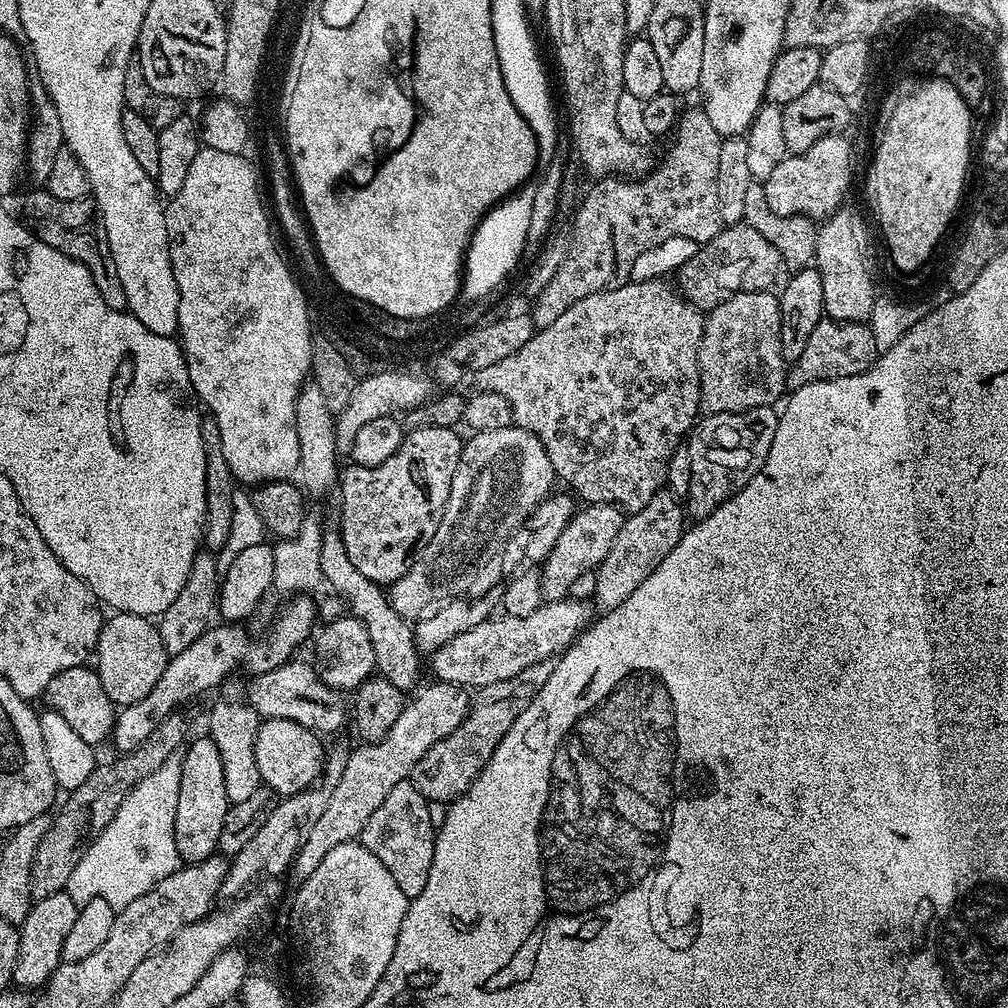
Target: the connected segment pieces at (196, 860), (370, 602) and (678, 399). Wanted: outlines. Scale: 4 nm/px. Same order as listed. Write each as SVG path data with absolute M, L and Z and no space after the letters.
M201 736L201 740L193 739L183 749L180 761L182 786L178 786L178 810L174 814L174 846L178 846L184 864L201 864L206 858L217 855L218 834L222 834L222 822L226 822L230 807L226 778L222 774L222 756L211 736Z
M332 530L330 533L327 531L322 542L322 557L319 559L321 577L326 584L327 582L330 584L329 589L344 600L351 615L366 626L374 649L377 673L396 689L403 692L413 691L418 678L420 658L413 627L394 610L383 587L354 568L337 531Z
M663 279L642 280L623 284L609 292L590 294L590 298L574 302L574 306L570 306L570 310L566 310L566 314L562 314L555 322L550 322L550 326L533 331L530 342L526 342L522 350L514 350L510 358L502 358L502 362L486 366L485 369L477 371L474 377L475 387L479 391L502 394L502 398L510 402L513 425L525 428L539 438L550 458L553 473L559 479L561 476L573 488L571 491L577 497L580 495L588 504L614 504L625 514L640 512L642 506L646 506L646 502L650 502L650 498L654 498L654 494L665 487L671 455L691 433L697 419L696 412L701 411L698 350L704 333L705 313L684 299L673 285L671 288L664 283L668 282Z

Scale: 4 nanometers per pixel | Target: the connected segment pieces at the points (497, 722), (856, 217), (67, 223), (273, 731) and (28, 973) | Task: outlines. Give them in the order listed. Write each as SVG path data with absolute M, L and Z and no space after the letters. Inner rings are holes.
M544 660L508 680L475 689L468 705L468 717L453 732L434 742L434 746L422 754L418 766L414 766L410 779L416 785L418 794L422 794L427 801L451 802L459 798L490 762L498 742L506 730L514 726L518 714L522 714L524 703L532 699L533 692L541 688L546 678L550 678L552 665L552 660Z
M841 206L819 225L816 234L816 258L814 266L822 278L824 310L829 320L841 320L843 324L859 324L867 321L878 295L872 281L872 256L868 253L868 224L856 208Z
M40 190L25 198L24 212L28 215L27 223L39 240L46 242L46 246L54 246L54 250L66 254L71 260L82 262L82 266L90 270L90 278L94 278L94 286L98 286L108 308L119 312L127 309L126 290L122 290L122 281L118 278L118 269L114 267L114 258L108 249L104 229L98 223L95 200L63 200L54 198L54 194L46 190Z
M282 718L264 720L260 725L256 741L254 742L254 758L258 762L258 774L263 787L271 788L277 797L293 796L302 790L306 790L310 785L315 784L320 779L320 773L324 770L326 759L326 748L320 745L321 737L312 732L306 726L298 722L290 722Z
M67 891L50 894L50 898L42 898L33 903L26 914L24 923L19 925L18 962L14 966L12 975L12 984L17 989L37 988L40 990L47 985L48 979L62 962L60 959L62 942L66 942L66 934L70 934L74 926L74 918L78 918L79 913L79 907L74 902L74 898L68 896Z

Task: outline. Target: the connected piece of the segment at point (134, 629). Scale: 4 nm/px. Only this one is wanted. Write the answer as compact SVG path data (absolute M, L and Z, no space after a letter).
M116 612L109 615L100 627L94 667L100 676L102 690L106 690L106 694L117 706L133 704L146 698L146 694L154 690L158 678L162 678L162 670L166 670L169 659L166 646L162 646L160 629L149 617Z

